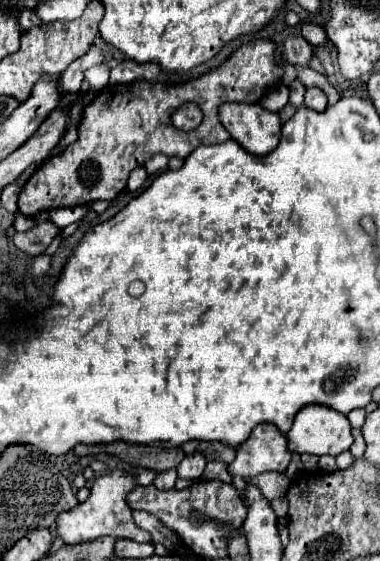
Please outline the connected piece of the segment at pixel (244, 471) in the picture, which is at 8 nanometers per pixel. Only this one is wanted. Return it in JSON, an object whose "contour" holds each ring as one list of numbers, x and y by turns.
{"contour":[[260,424,252,436,236,450,236,458,228,464,232,476,254,478,262,472,286,472,292,454,286,446,286,436,274,424]]}

